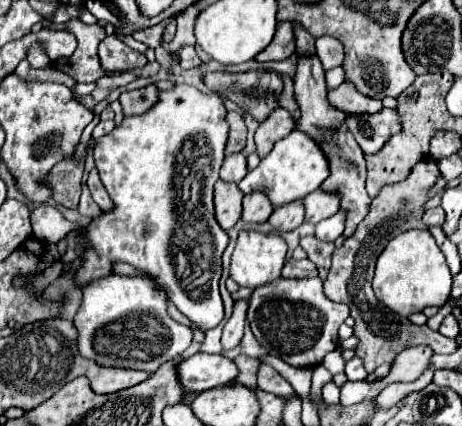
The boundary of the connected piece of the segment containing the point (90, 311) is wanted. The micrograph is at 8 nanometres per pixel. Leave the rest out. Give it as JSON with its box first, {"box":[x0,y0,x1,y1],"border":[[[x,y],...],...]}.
{"box":[74,275,192,373],"border":[[[110,275],[88,285],[74,317],[74,327],[78,329],[78,353],[100,367],[140,369],[152,373],[162,363],[180,359],[192,343],[192,331],[168,317],[166,293],[158,291],[154,281],[142,277]]]}

